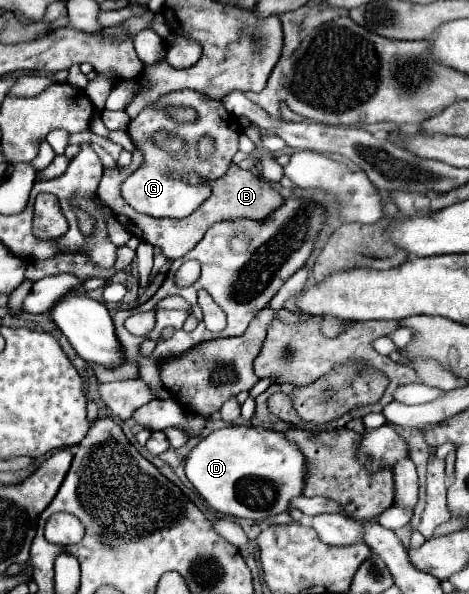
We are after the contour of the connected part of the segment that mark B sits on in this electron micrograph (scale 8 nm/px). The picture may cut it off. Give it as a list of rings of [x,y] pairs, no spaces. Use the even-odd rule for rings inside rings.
[[[133,151],[133,161],[131,161],[129,167],[125,167],[125,169],[105,169],[101,183],[99,183],[99,189],[97,189],[97,197],[101,199],[101,203],[105,203],[115,213],[117,221],[123,223],[127,231],[131,231],[131,234],[141,241],[157,247],[169,261],[187,255],[199,243],[199,239],[203,239],[203,235],[207,233],[207,229],[213,223],[227,221],[227,219],[233,219],[233,217],[265,219],[265,217],[271,215],[273,209],[277,209],[283,203],[283,197],[267,181],[253,175],[251,171],[243,171],[241,167],[231,165],[231,169],[227,171],[225,177],[211,181],[211,197],[193,215],[189,215],[185,219],[153,219],[149,215],[141,215],[135,209],[131,209],[119,193],[121,181],[127,179],[133,171],[137,171],[141,163],[143,163],[141,151]]]

